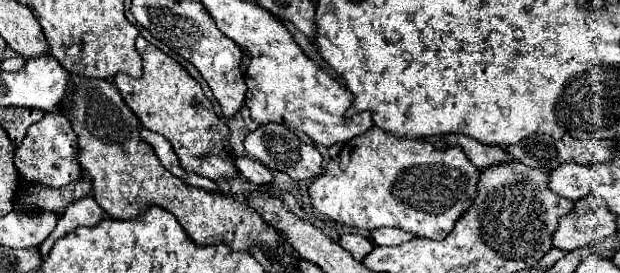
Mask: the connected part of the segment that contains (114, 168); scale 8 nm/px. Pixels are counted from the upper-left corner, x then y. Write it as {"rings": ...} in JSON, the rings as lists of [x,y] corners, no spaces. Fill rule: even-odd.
{"rings":[[[70,74],[70,86],[68,94],[64,96],[64,102],[60,102],[58,108],[64,116],[68,116],[72,130],[78,136],[78,164],[82,170],[92,180],[92,192],[96,202],[104,212],[108,212],[116,220],[130,220],[134,218],[140,210],[146,210],[148,206],[160,206],[176,216],[176,220],[182,224],[186,234],[200,246],[206,244],[228,244],[232,250],[250,250],[252,246],[264,246],[268,250],[276,250],[278,246],[284,246],[282,236],[268,226],[262,216],[256,210],[250,210],[246,202],[240,202],[232,196],[216,194],[216,192],[206,192],[200,188],[192,188],[184,184],[180,178],[172,176],[156,158],[154,150],[140,138],[140,120],[136,114],[126,106],[122,100],[118,88],[110,80],[100,80],[100,78],[84,78],[78,74]]]}

